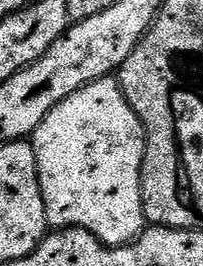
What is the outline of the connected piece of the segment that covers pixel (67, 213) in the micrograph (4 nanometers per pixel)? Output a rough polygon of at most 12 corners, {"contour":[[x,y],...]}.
{"contour":[[116,79],[33,131],[45,222],[147,227],[145,127]]}

